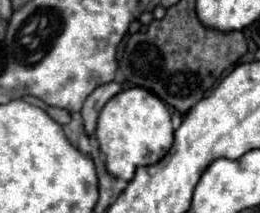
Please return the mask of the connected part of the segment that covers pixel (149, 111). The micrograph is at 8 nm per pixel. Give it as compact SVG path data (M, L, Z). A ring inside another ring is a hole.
M130 87L114 95L98 115L96 139L100 151L106 155L106 169L110 175L130 181L136 167L158 163L174 141L175 126L170 119L169 107L156 95L142 87Z

